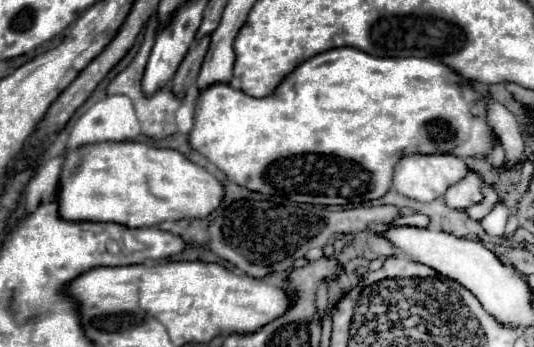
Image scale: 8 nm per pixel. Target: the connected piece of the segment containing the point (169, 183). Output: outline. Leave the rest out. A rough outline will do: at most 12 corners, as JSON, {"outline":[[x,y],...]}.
{"outline":[[104,142],[66,158],[64,220],[206,218],[226,196],[178,150]]}

